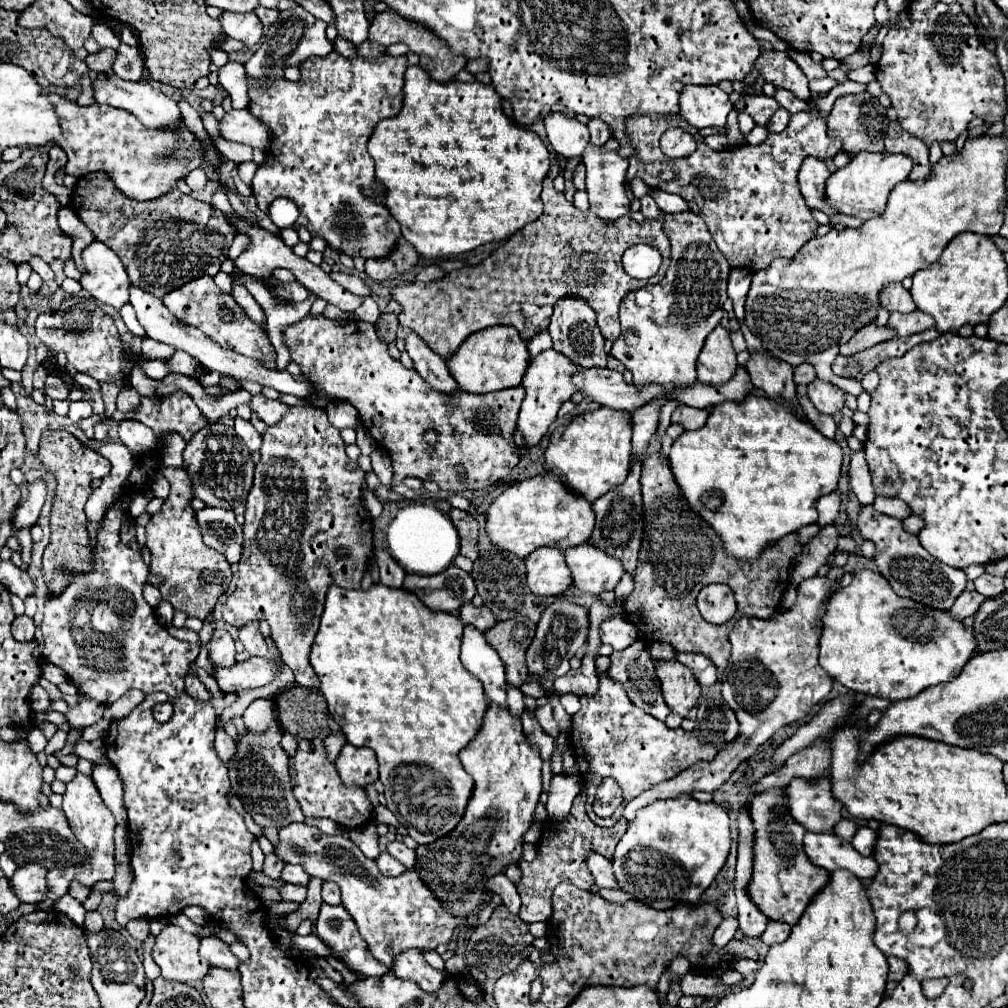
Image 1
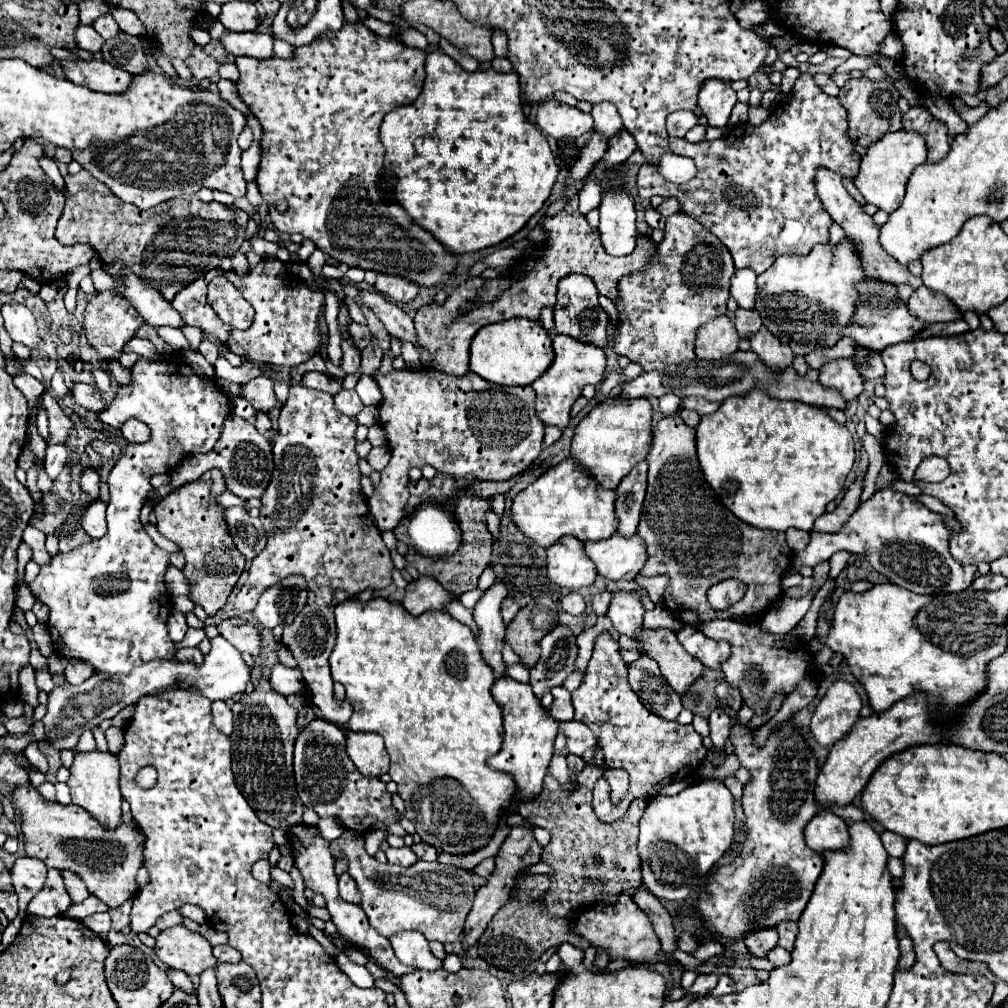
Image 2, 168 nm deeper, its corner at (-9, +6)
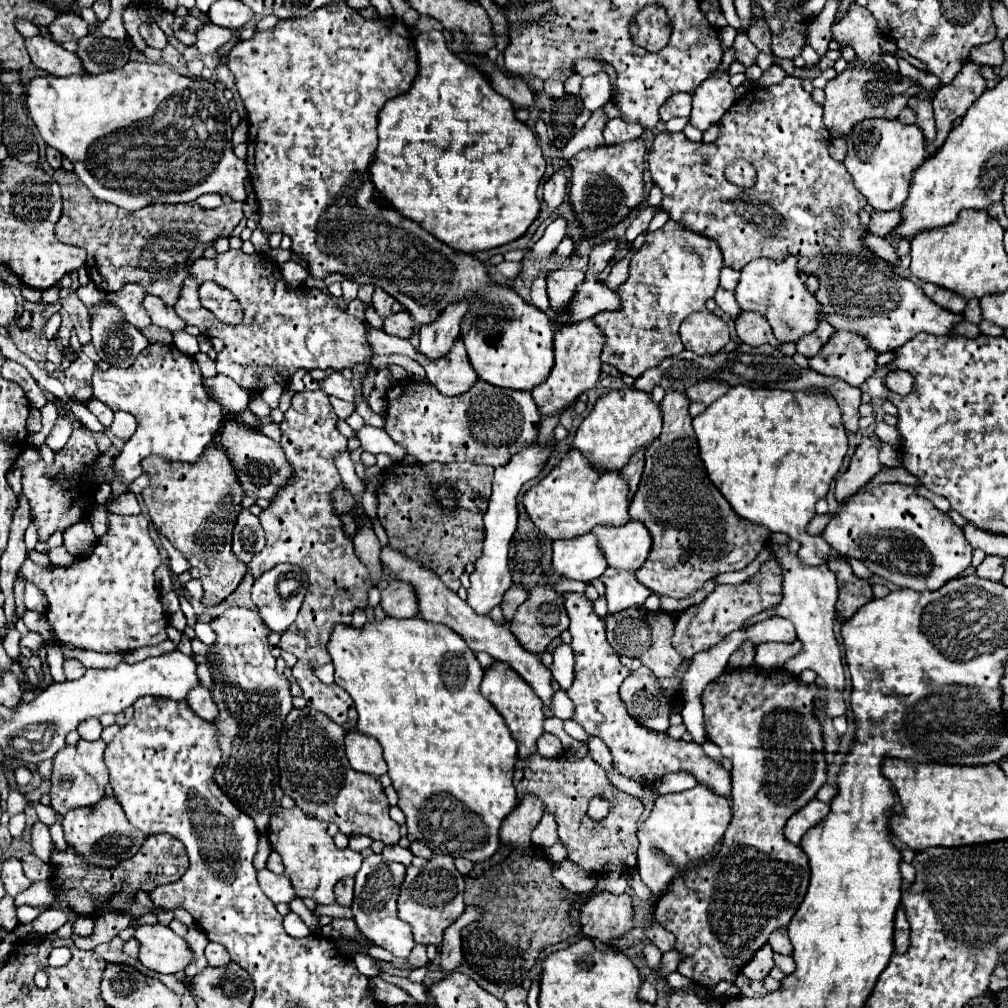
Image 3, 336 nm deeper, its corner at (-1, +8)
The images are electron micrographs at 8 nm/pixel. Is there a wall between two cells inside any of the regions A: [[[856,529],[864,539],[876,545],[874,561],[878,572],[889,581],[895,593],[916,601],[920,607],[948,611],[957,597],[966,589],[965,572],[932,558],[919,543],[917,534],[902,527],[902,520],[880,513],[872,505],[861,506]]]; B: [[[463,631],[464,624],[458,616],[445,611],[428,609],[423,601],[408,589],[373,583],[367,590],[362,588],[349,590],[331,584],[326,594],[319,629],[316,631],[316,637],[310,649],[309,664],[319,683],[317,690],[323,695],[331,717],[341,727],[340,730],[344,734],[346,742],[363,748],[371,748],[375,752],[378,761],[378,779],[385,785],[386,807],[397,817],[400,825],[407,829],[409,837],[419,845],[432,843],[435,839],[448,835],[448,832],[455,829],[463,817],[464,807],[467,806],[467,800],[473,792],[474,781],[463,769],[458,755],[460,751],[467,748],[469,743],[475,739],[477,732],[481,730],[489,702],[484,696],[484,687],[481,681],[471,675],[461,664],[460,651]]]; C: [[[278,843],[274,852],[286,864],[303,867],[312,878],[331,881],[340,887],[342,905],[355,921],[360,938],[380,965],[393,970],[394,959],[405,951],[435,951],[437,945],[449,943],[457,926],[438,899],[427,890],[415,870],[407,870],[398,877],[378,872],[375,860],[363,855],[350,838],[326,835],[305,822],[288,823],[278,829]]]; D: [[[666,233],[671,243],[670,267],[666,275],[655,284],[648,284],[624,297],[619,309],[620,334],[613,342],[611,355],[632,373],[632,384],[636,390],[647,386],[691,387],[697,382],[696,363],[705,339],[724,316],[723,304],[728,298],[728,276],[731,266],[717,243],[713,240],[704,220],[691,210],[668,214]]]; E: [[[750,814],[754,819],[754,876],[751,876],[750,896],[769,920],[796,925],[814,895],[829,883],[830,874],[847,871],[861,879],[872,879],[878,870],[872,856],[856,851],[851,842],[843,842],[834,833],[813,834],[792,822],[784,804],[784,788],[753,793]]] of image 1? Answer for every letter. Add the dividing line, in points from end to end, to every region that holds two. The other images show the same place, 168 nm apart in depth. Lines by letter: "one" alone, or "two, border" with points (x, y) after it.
A: one
B: one
C: one
D: one
E: two, border (807, 831), (802, 841), (804, 853), (814, 864), (822, 866), (829, 874)

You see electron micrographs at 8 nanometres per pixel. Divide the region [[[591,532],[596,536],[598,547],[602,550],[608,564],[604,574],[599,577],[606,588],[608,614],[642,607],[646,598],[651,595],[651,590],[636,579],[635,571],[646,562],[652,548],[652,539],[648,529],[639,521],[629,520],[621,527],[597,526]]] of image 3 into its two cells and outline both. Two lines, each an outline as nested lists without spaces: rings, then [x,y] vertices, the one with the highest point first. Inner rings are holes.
[[[629,520],[621,527],[597,526],[591,532],[596,536],[606,564],[616,571],[637,571],[652,548],[651,535],[639,521]]]
[[[607,567],[599,577],[604,583],[608,614],[619,613],[630,608],[640,608],[651,595],[649,587],[635,577],[635,572],[616,571]]]

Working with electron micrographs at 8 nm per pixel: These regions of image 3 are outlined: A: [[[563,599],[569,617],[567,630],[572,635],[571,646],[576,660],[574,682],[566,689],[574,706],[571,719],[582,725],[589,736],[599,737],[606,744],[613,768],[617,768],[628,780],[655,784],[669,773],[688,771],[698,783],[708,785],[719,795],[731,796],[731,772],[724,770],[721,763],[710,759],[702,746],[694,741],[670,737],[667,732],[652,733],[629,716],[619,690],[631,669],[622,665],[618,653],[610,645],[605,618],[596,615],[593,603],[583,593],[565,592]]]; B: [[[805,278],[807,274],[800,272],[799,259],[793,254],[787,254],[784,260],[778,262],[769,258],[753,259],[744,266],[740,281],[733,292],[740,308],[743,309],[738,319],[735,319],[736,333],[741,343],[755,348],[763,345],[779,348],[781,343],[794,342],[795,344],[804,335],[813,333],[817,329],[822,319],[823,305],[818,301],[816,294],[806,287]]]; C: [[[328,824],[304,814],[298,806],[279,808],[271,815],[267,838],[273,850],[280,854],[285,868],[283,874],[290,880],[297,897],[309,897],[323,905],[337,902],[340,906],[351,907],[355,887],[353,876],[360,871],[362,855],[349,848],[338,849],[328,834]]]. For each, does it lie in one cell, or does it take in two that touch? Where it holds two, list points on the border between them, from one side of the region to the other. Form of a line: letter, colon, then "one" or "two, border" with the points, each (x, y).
A: one
B: two, border (743, 311), (758, 312), (767, 321), (774, 337), (780, 343)
C: two, border (352, 876), (344, 876), (333, 887), (333, 893), (337, 901)

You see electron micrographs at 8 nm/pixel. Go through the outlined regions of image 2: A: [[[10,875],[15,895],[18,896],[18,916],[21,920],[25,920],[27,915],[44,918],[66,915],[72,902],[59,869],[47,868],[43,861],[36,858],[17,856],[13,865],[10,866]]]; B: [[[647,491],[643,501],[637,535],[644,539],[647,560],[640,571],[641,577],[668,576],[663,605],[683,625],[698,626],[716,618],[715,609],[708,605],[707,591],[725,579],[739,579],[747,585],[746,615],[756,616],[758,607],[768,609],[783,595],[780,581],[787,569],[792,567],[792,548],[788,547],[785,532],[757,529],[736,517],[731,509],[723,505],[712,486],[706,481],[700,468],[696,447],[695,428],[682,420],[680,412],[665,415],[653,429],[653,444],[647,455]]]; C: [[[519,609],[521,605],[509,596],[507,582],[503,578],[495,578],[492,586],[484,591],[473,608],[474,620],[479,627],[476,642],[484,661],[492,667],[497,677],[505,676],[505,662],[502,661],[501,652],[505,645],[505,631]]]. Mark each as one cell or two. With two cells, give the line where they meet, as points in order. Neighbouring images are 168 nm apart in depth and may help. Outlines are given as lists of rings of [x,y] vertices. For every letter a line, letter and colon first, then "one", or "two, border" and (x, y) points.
A: two, border (49, 868), (43, 884), (27, 904), (27, 914)
B: one
C: two, border (508, 596), (500, 604), (501, 618), (507, 625)

